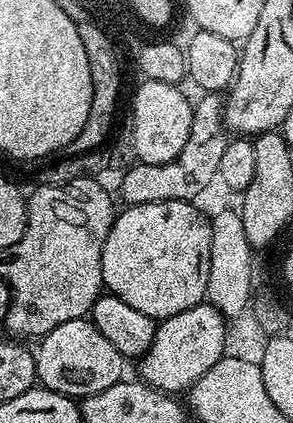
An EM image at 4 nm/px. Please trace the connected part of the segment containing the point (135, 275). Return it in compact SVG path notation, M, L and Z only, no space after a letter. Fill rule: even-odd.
M192 201L160 202L125 206L114 217L113 226L107 232L107 244L103 244L103 286L123 304L131 304L143 316L164 320L192 306L202 305L207 292L207 272L211 272L211 232L208 217L196 210Z

